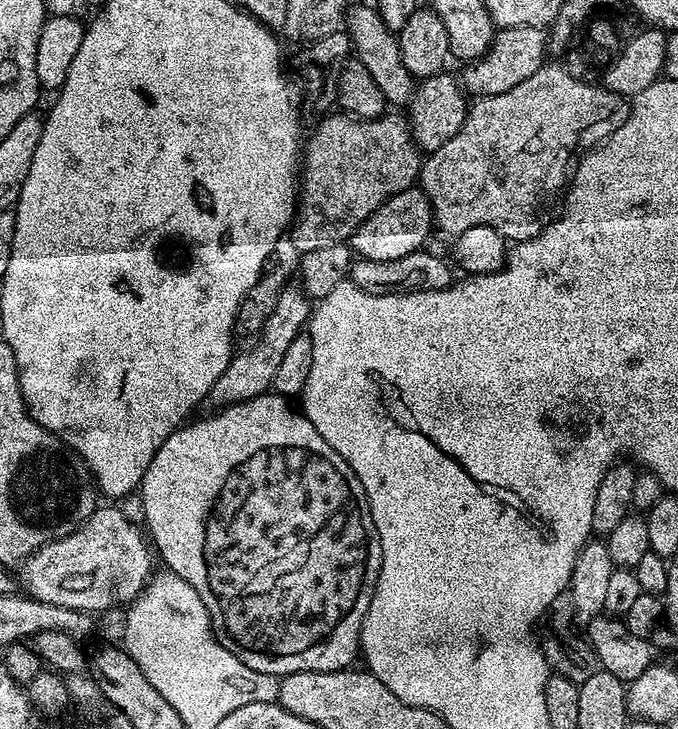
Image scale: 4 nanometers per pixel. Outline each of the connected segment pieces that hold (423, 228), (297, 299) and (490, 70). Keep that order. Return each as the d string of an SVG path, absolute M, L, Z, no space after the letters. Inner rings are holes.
M413 186L394 194L366 222L354 230L350 247L361 260L374 262L390 262L394 258L406 258L406 254L414 254L425 247L428 235L434 232L432 207L426 194L418 186Z
M303 287L279 289L274 314L266 318L263 328L255 337L256 345L253 348L244 348L235 353L232 361L222 370L222 378L214 382L214 386L208 392L208 400L216 403L216 406L240 404L244 400L253 400L256 396L265 395L272 388L274 374L278 374L278 365L282 362L290 342L298 338L312 318L313 301Z
M514 26L502 28L492 38L492 47L483 56L476 57L467 65L462 75L462 87L465 93L473 97L493 96L510 90L510 86L518 86L518 82L526 82L530 74L534 74L546 63L548 37L545 29L538 26Z

